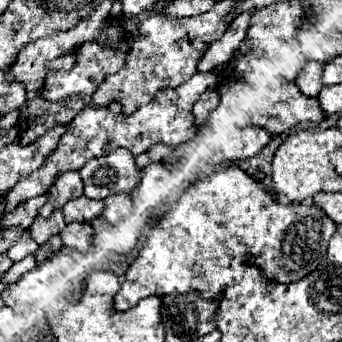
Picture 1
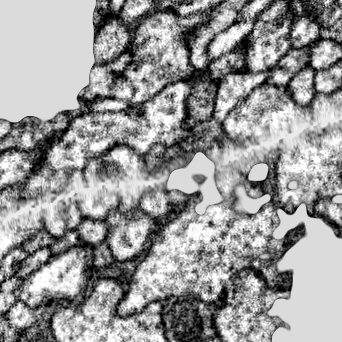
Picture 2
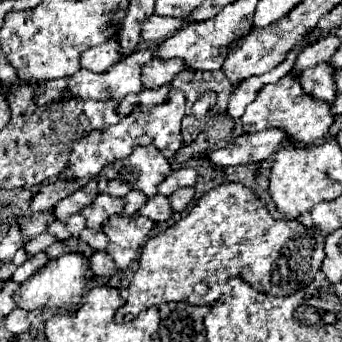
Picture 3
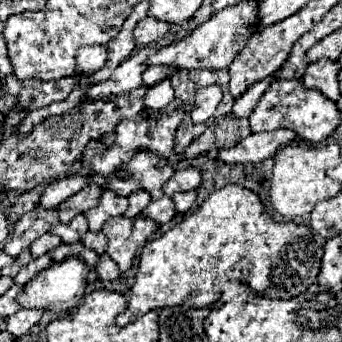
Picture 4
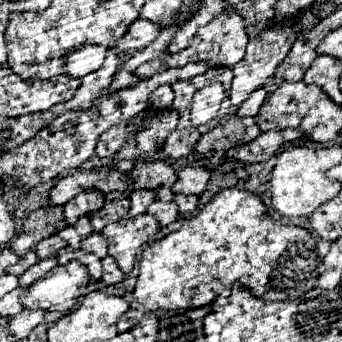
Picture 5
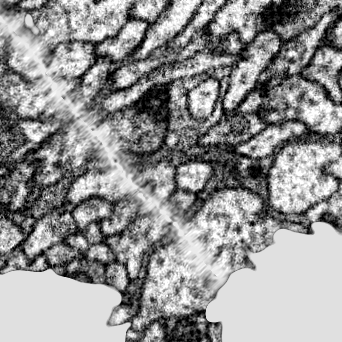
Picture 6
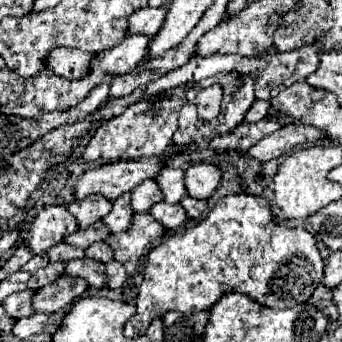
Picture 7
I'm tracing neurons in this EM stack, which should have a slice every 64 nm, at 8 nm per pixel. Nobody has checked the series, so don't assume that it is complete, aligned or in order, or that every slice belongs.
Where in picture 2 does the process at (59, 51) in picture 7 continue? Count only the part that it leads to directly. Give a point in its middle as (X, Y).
(113, 40)

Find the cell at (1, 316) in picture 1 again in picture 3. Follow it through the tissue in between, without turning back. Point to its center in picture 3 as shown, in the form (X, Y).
(18, 321)

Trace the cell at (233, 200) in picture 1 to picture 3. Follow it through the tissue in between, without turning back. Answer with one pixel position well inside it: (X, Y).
(230, 233)

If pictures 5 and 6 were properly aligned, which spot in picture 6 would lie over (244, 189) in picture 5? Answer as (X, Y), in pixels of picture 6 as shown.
(240, 184)

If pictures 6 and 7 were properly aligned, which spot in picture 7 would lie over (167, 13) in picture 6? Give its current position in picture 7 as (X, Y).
(171, 18)

